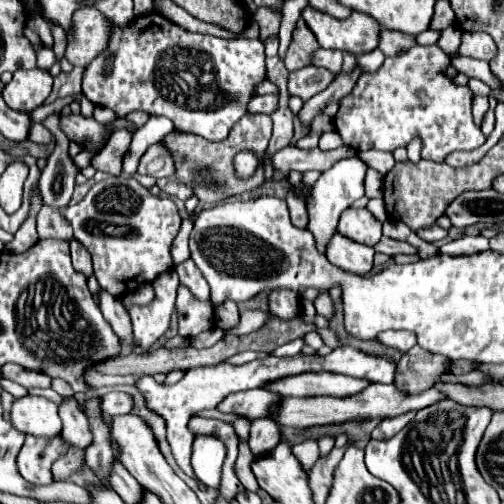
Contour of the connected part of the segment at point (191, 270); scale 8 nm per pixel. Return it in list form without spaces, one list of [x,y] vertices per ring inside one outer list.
[[[188,259],[184,263],[178,263],[174,265],[178,277],[180,277],[180,283],[182,285],[188,285],[188,289],[192,289],[192,293],[202,299],[202,301],[208,301],[210,299],[210,287],[206,283],[206,279],[202,277],[202,273],[196,269],[196,265]]]

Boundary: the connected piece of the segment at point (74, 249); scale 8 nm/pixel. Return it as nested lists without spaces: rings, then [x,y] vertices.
[[[70,241],[70,253],[72,253],[72,265],[76,267],[76,271],[84,273],[86,277],[92,275],[92,261],[88,257],[88,251],[84,249],[84,245],[80,245],[80,241]]]

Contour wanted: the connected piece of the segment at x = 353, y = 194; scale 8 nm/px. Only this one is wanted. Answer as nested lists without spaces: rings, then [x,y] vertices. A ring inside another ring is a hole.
[[[348,157],[344,161],[336,161],[336,165],[324,171],[320,179],[312,185],[312,197],[308,201],[308,217],[310,217],[308,231],[312,231],[312,235],[316,237],[316,245],[320,251],[324,251],[328,237],[334,235],[340,213],[364,195],[364,175],[366,175],[366,165],[356,157]]]

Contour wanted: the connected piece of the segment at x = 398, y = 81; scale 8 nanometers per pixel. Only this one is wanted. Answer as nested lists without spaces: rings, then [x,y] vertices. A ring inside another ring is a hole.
[[[416,45],[408,53],[400,53],[398,57],[388,57],[384,65],[374,73],[362,73],[356,81],[354,89],[340,101],[340,111],[334,117],[334,127],[344,139],[344,145],[356,151],[380,149],[394,151],[400,145],[408,145],[412,137],[420,135],[424,141],[422,157],[444,163],[448,153],[454,151],[472,151],[480,147],[486,137],[472,121],[472,99],[474,93],[466,85],[454,83],[452,77],[446,75],[450,65],[450,57],[438,45]]]

